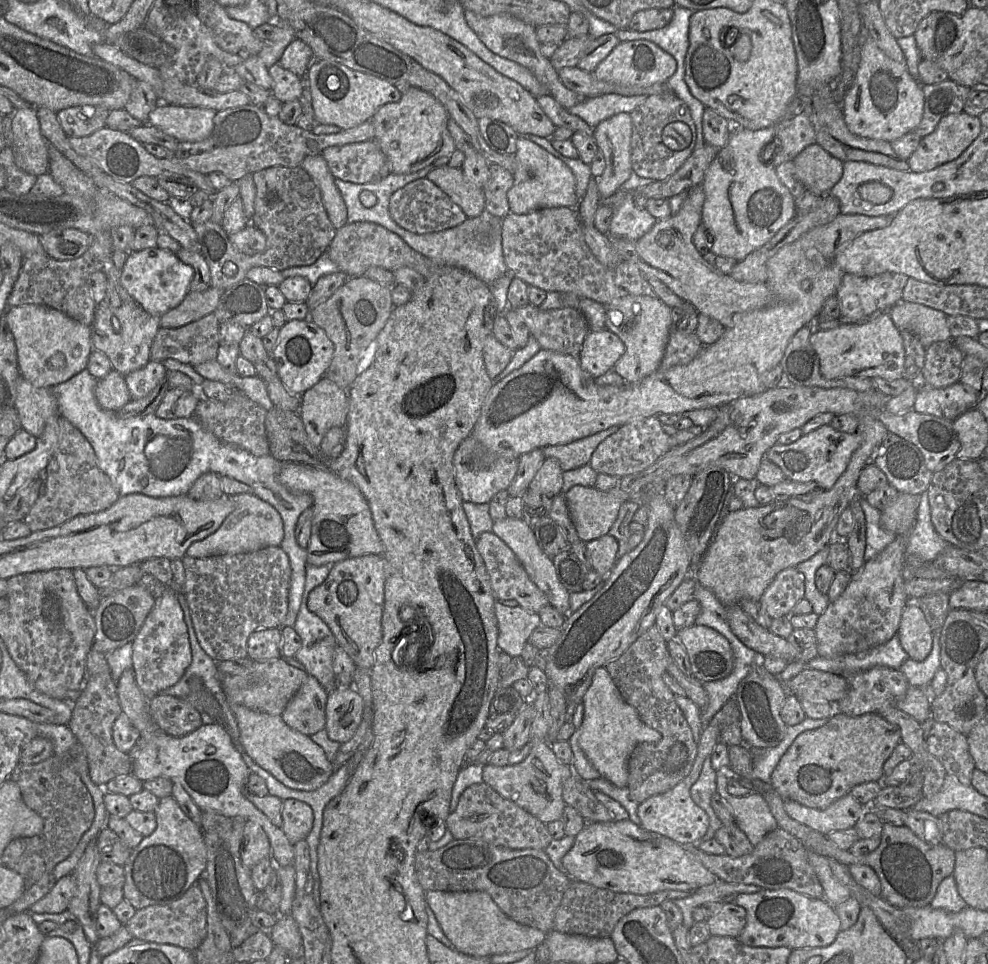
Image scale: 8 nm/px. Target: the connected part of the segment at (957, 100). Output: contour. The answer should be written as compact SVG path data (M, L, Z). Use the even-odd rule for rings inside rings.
M951 79L921 86L924 95L923 116L913 131L923 138L935 130L943 117L963 111L972 89Z

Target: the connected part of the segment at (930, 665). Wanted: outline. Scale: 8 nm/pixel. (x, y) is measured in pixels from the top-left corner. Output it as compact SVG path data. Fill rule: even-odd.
M932 629L933 645L931 652L923 661L907 659L899 668L905 675L909 686L929 688L935 673L940 668L939 630Z

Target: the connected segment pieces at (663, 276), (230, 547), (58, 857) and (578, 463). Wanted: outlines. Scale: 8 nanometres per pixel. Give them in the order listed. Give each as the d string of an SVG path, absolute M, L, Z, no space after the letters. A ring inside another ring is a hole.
M701 185L687 191L679 212L658 220L644 236L635 241L610 237L615 253L623 260L633 262L645 277L654 277L686 302L699 314L720 322L725 329L733 325L735 314L761 309L773 301L766 283L747 283L734 280L706 262L693 244L693 235L701 223L705 194Z
M253 493L238 494L230 496L234 501L234 510L225 518L221 526L203 540L192 543L186 550L185 556L193 558L207 558L218 555L236 555L254 552L263 548L280 546L283 536L283 522L277 510L267 502L263 501Z
M70 752L54 754L37 764L18 764L9 776L21 790L25 804L39 814L44 822L40 834L13 839L1 856L6 867L16 871L24 880L22 895L7 907L9 915L29 911L55 885L53 871L57 864L68 858L83 834L90 828L95 807L92 796L80 775L73 769Z
M612 426L571 443L546 446L541 450L545 458L555 458L563 472L574 470L588 464L597 446L619 428L620 426Z

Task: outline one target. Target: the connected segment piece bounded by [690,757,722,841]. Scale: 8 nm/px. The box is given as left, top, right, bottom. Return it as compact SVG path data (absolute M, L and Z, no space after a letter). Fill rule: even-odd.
M709 757L703 764L698 780L690 789L692 800L709 816L709 827L700 841L713 838L722 825L711 805L711 798L715 792L717 792L717 773Z

